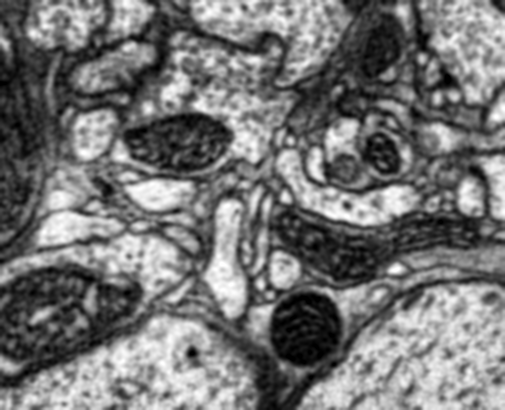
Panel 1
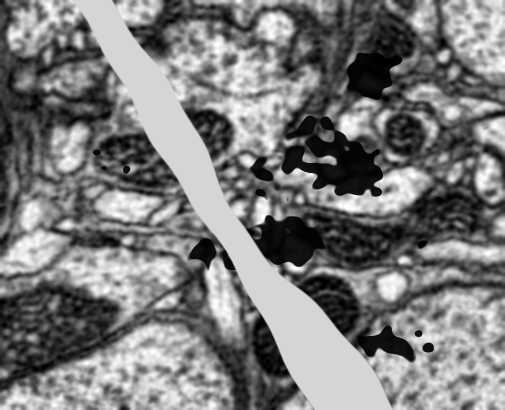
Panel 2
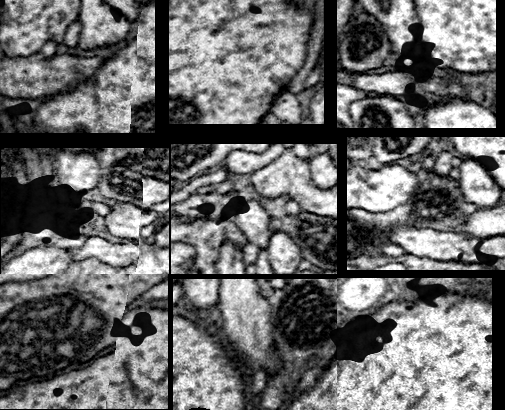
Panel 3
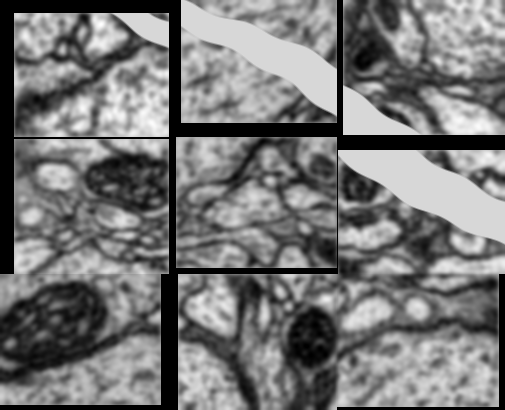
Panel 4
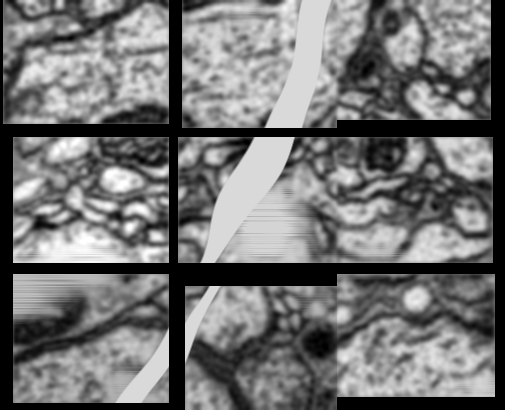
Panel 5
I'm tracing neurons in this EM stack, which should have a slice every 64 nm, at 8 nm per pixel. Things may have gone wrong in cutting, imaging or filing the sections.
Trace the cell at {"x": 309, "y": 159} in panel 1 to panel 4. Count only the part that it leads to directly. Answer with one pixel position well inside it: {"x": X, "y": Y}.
{"x": 301, "y": 198}

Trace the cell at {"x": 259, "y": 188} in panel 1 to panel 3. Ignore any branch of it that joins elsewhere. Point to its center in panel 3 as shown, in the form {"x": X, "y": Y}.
{"x": 252, "y": 219}

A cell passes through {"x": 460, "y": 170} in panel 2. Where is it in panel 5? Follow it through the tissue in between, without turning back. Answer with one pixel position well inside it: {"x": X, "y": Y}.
{"x": 432, "y": 170}

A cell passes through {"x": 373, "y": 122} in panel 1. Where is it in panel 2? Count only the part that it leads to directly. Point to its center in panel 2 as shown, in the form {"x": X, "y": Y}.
{"x": 411, "y": 133}

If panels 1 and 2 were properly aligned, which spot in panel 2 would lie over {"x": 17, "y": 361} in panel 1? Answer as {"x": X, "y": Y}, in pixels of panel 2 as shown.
{"x": 7, "y": 367}

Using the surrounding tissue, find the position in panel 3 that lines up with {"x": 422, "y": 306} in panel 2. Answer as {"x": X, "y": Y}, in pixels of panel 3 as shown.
{"x": 395, "y": 305}

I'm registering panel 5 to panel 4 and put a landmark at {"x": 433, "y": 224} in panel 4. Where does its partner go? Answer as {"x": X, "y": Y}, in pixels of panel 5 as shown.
{"x": 435, "y": 193}

